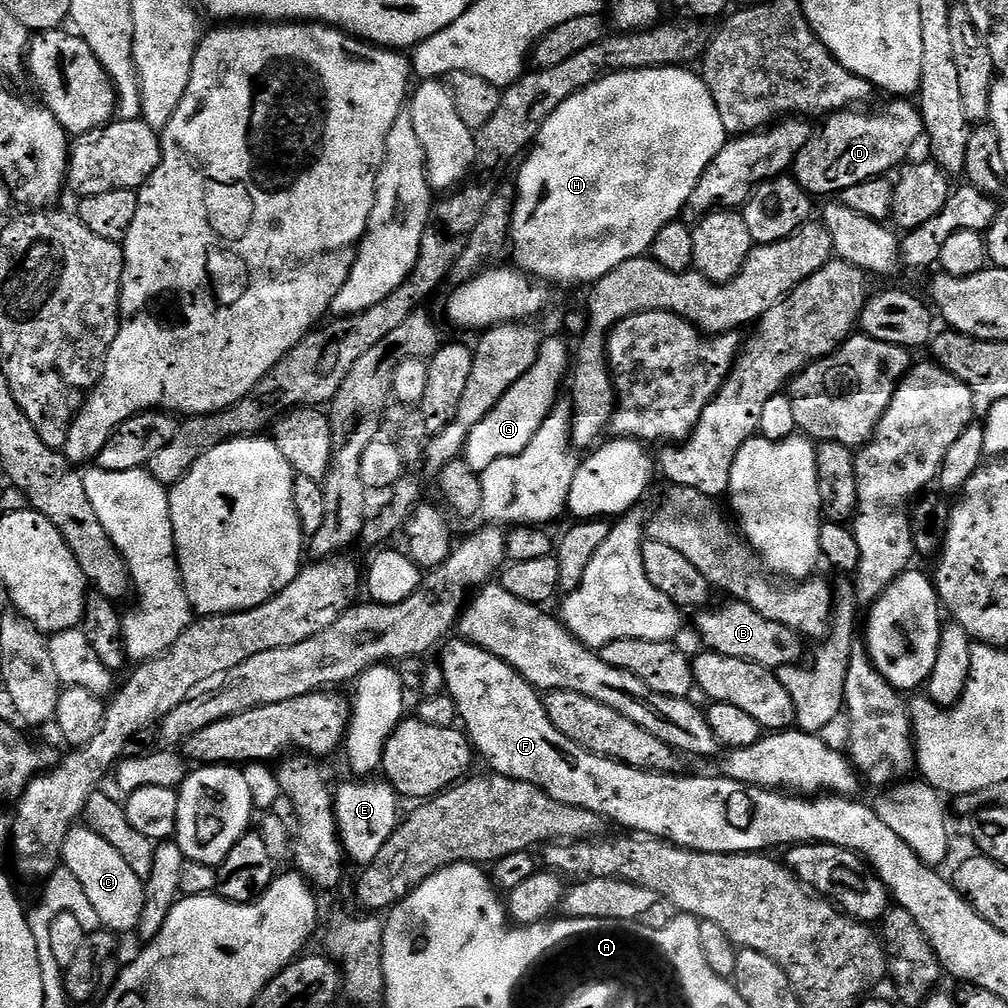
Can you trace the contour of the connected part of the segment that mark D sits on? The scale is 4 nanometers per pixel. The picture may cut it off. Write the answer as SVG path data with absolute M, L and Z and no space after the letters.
M892 98L887 101L889 104L885 106L884 112L860 112L864 110L845 110L842 112L833 112L831 116L827 117L823 121L824 124L821 128L817 127L813 131L811 138L806 142L806 146L802 146L802 150L796 155L796 160L792 163L790 169L790 175L793 180L798 182L798 186L802 186L802 190L806 190L808 195L813 198L819 198L819 196L828 196L824 198L835 197L842 190L846 190L846 186L858 186L858 182L866 182L867 180L875 180L877 178L883 177L888 174L888 171L893 168L893 170L899 169L901 165L909 159L908 156L912 152L912 147L916 143L921 143L922 137L924 136L924 119L920 113L919 107L911 99L908 98Z

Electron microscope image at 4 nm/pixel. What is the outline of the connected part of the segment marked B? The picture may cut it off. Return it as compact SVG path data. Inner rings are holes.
M741 600L724 602L721 608L715 606L701 611L696 620L696 628L704 639L703 647L730 658L742 658L763 668L777 669L791 664L800 664L804 656L804 644L800 633L782 626L782 622L770 622L758 614L750 605Z

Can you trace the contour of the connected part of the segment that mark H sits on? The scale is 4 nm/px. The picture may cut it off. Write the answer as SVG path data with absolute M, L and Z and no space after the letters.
M687 67L639 68L601 76L581 92L566 98L566 102L562 102L562 106L558 106L558 110L554 110L554 114L546 118L542 130L536 135L535 147L527 153L526 159L519 165L520 177L517 178L516 184L514 183L510 237L510 256L512 252L513 258L516 259L515 267L525 274L531 274L540 282L549 280L552 284L591 286L606 274L610 274L610 270L622 266L622 262L645 255L651 249L654 238L658 238L658 230L681 219L690 194L694 194L694 186L698 186L706 166L710 166L718 150L722 150L722 146L728 143L729 139L730 133L726 130L726 126L722 126L722 114L718 114L718 106L714 106L714 98L706 86L703 75L696 73L695 76Z

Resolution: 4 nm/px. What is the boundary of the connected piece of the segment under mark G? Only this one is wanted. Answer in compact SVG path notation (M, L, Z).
M558 338L543 339L538 358L530 368L503 395L494 408L467 436L463 459L475 472L485 472L494 462L506 457L520 456L534 440L542 422L551 415L558 402L558 390L570 368L570 348Z

